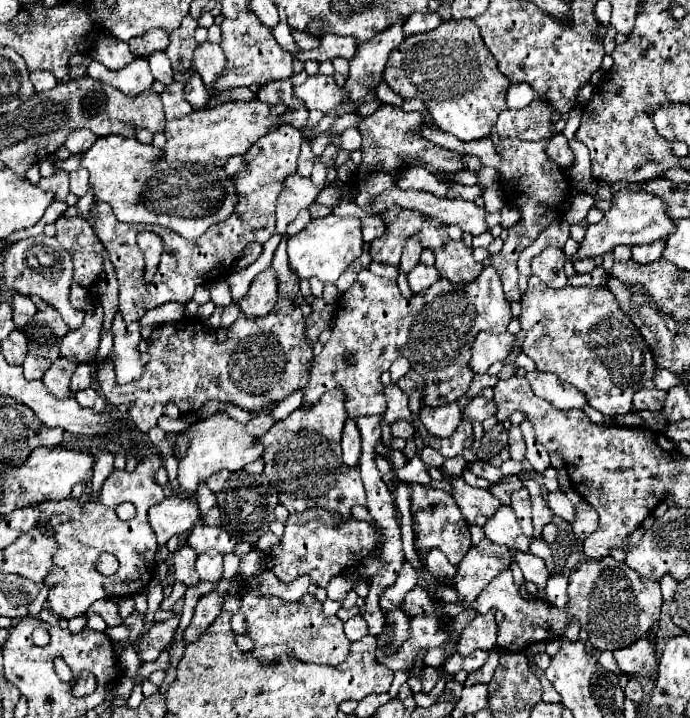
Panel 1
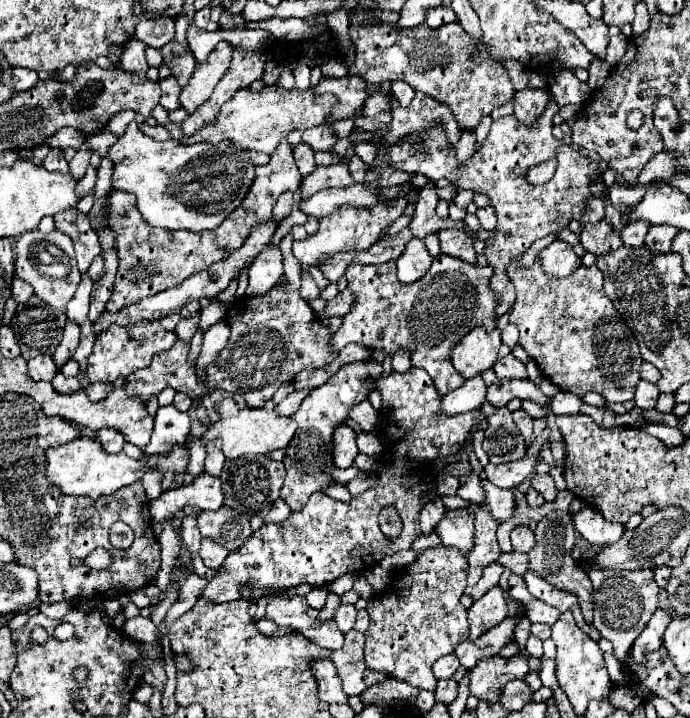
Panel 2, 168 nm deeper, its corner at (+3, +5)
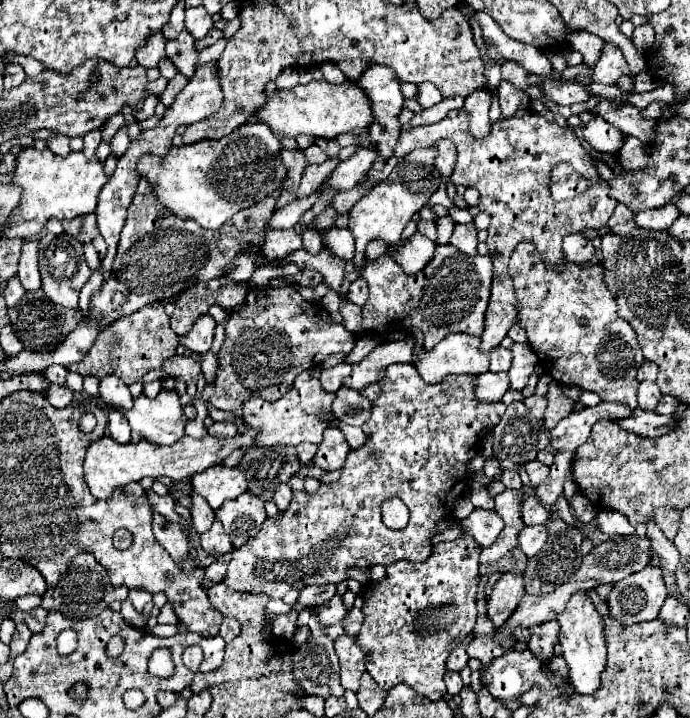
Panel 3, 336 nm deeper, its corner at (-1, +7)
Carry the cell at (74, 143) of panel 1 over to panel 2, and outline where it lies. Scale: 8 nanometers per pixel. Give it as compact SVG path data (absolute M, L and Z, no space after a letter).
M64 128L64 130L58 130L58 134L50 136L46 140L46 144L48 146L56 146L56 148L68 148L68 146L72 146L76 150L76 148L82 146L82 140L84 140L84 136L78 136L76 130Z

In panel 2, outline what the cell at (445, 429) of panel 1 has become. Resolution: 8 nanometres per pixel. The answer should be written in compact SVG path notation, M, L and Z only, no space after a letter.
M474 376L470 380L466 380L460 388L442 396L442 410L448 416L468 412L468 410L476 410L486 402L486 388L488 386L482 380L482 376Z

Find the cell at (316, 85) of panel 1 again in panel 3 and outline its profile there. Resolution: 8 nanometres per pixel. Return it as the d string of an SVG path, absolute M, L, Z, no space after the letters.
M370 64L366 68L366 72L358 78L358 80L350 80L352 84L356 84L358 88L364 90L364 94L368 96L370 100L370 108L372 108L372 116L374 116L374 122L368 126L368 132L370 132L370 140L378 146L378 152L382 156L388 156L392 150L394 150L394 144L400 136L400 122L398 122L398 114L402 110L402 102L404 102L404 96L400 92L400 82L398 78L394 76L394 72L390 72L390 68L386 66L378 66L378 64Z

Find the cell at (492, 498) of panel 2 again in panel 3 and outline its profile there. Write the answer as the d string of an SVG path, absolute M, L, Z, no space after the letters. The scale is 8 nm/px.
M526 494L524 500L522 500L522 520L524 524L544 524L546 520L550 518L548 510L532 496L532 494Z

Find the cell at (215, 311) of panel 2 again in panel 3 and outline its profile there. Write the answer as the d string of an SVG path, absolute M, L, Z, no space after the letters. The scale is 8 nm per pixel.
M204 314L192 326L188 336L180 336L180 342L194 352L206 352L206 350L210 350L210 344L212 344L212 338L214 338L214 328L216 328L214 318L210 314Z

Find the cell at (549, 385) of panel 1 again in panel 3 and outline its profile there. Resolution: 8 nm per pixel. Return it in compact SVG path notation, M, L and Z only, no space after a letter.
M498 346L490 352L490 372L508 372L512 366L512 352Z

